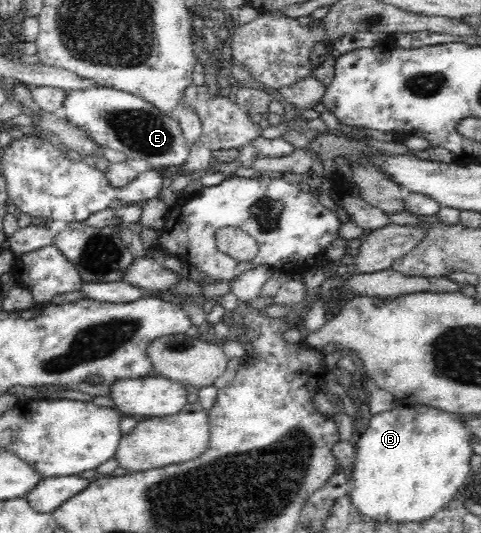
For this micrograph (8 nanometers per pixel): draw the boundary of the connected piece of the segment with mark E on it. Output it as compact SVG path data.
M83 87L78 90L69 90L63 99L61 113L66 119L87 132L93 141L102 147L108 146L112 150L118 150L126 154L127 158L134 160L146 160L153 169L158 167L184 165L190 154L190 143L184 138L178 120L172 119L160 109L155 108L142 97L108 87Z

